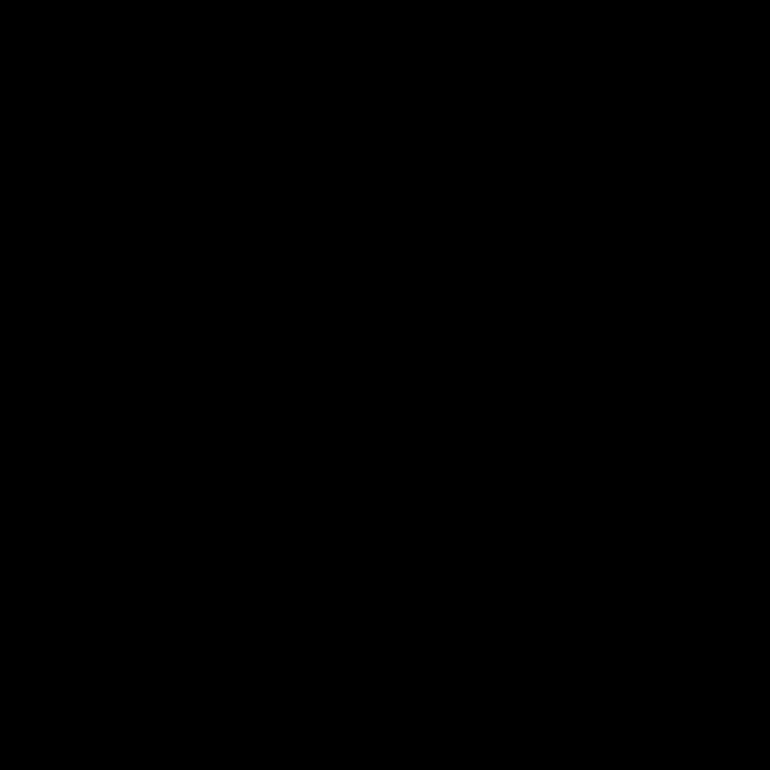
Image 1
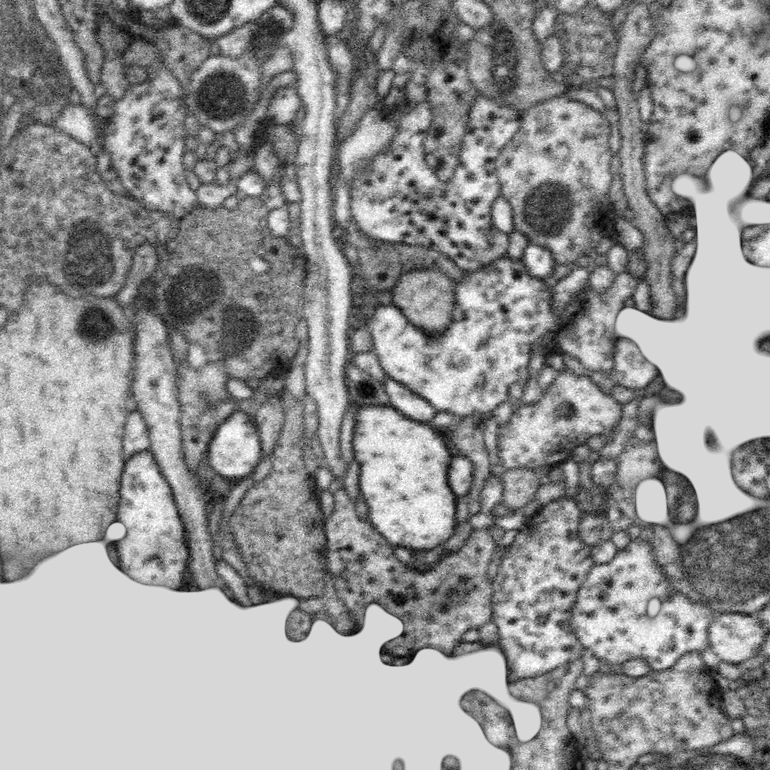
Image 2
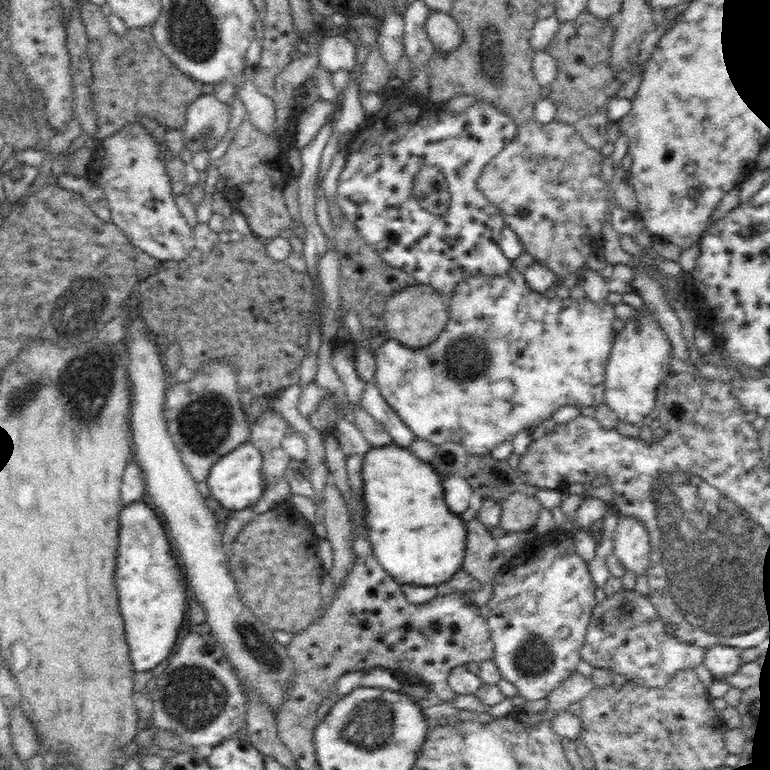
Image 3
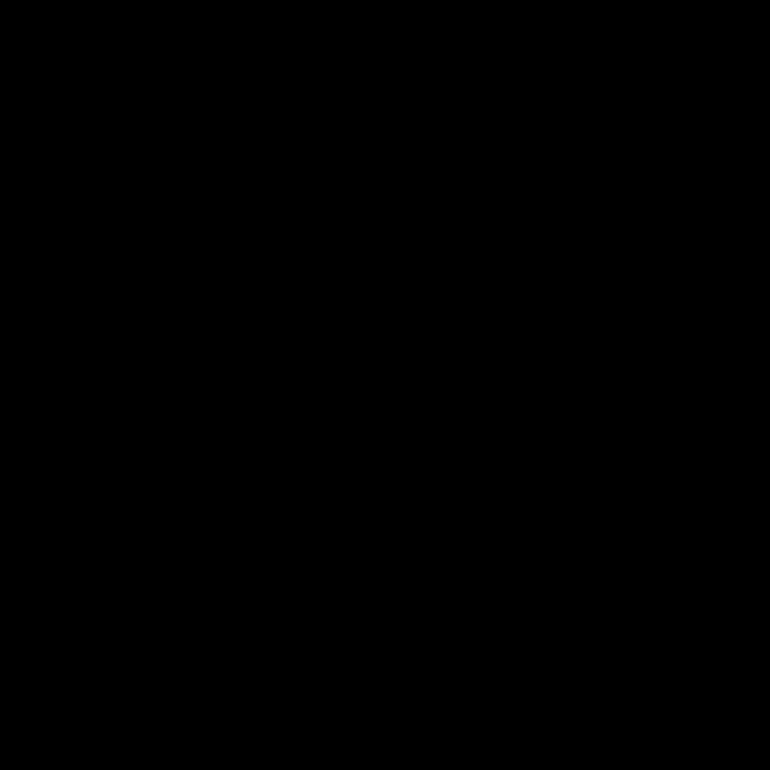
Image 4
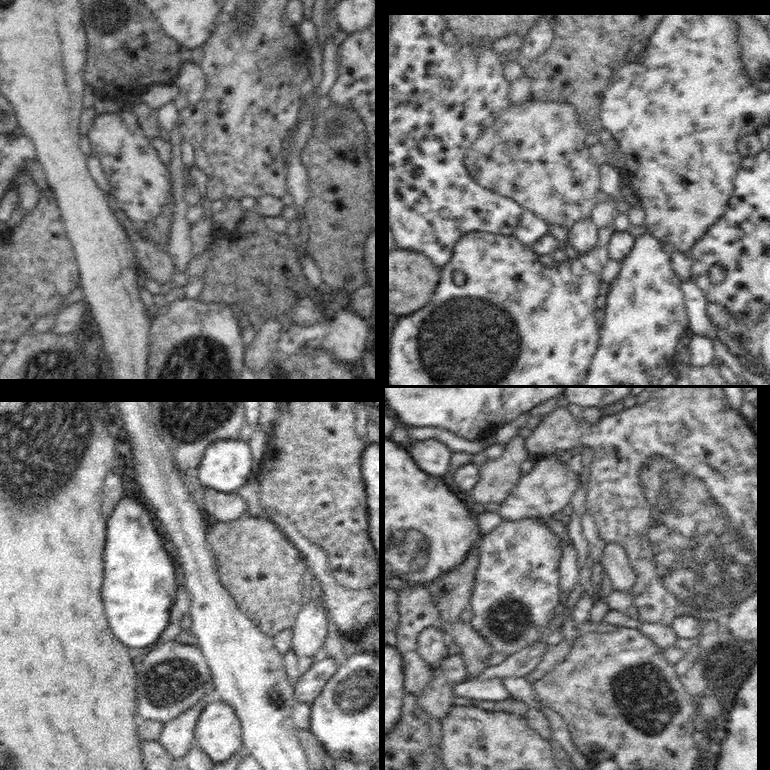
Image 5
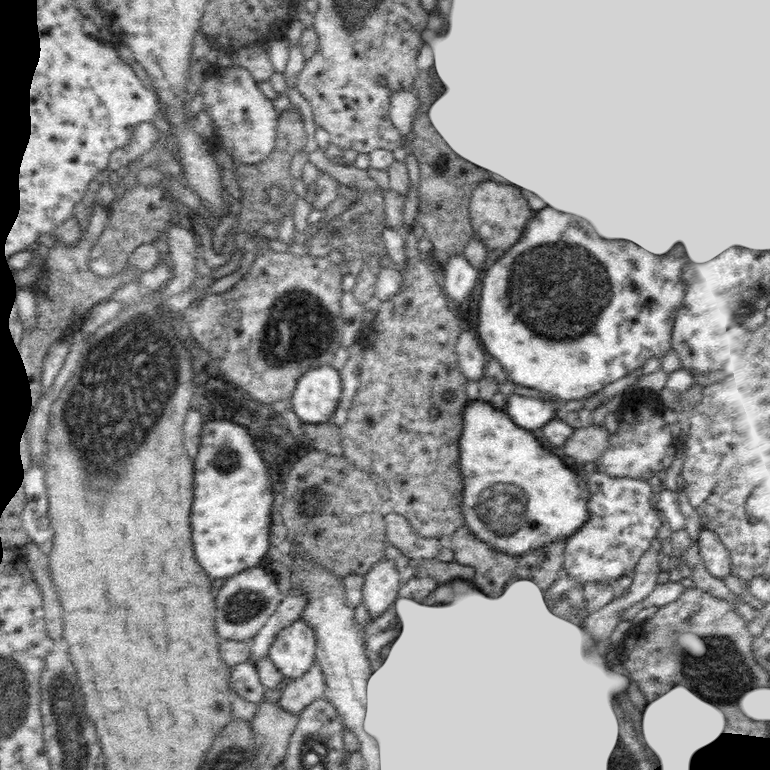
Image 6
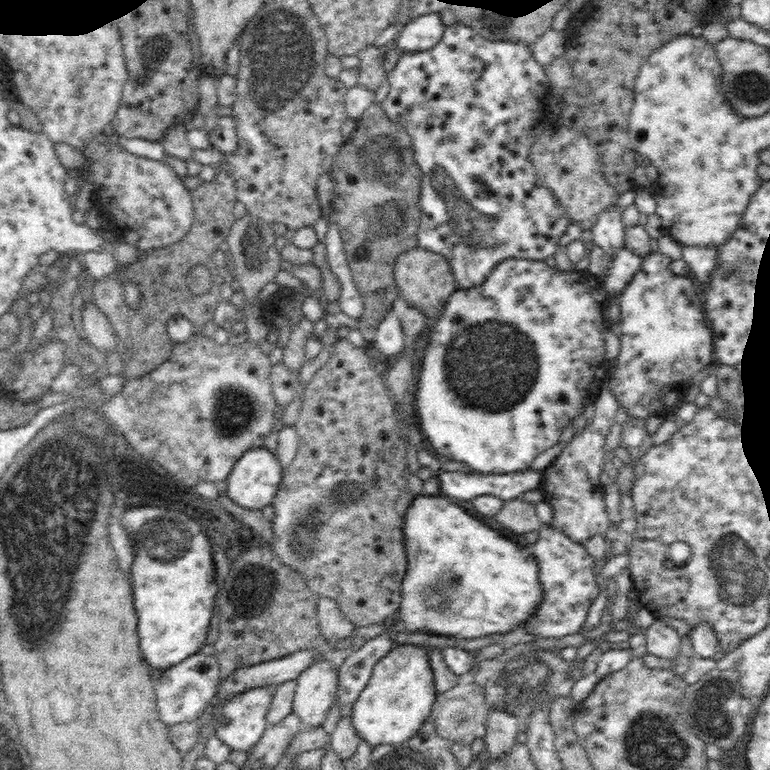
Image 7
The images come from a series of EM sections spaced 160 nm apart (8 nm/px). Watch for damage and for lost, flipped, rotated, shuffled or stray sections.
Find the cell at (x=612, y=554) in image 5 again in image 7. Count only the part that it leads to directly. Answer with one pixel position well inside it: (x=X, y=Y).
(x=662, y=641)

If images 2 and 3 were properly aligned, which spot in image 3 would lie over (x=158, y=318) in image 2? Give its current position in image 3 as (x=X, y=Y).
(x=152, y=354)

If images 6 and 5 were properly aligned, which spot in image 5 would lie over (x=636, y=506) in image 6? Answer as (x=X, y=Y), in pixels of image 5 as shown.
(x=546, y=539)

